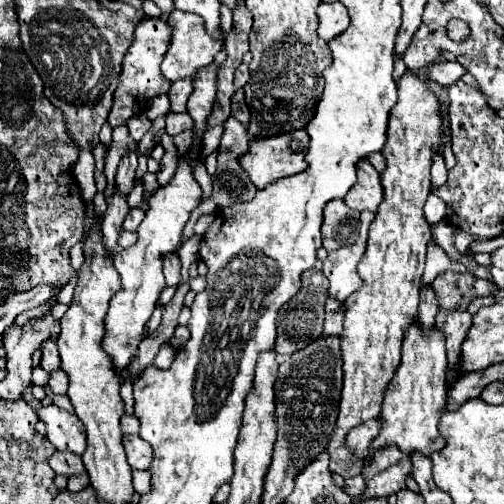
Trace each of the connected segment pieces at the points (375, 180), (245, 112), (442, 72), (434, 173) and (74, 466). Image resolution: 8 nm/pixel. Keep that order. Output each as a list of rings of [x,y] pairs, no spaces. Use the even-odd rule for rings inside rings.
[[[361,161],[359,163],[359,181],[351,189],[351,193],[347,193],[345,203],[351,209],[357,209],[357,211],[367,209],[367,211],[375,213],[379,209],[381,201],[383,201],[381,175],[369,161]]]
[[[237,89],[233,93],[233,99],[231,99],[231,115],[241,121],[243,125],[249,123],[249,109],[245,105],[245,99],[243,99],[243,89]]]
[[[439,61],[429,67],[429,77],[441,85],[455,85],[465,73],[467,71],[459,61]]]
[[[435,157],[435,163],[431,167],[431,185],[433,189],[439,189],[443,185],[443,181],[447,181],[447,167],[445,167],[445,161],[443,157]]]
[[[55,451],[53,457],[51,457],[51,461],[49,461],[49,465],[53,467],[53,471],[57,475],[63,475],[63,477],[85,475],[87,473],[81,457],[75,455],[75,453],[59,453],[59,451]]]

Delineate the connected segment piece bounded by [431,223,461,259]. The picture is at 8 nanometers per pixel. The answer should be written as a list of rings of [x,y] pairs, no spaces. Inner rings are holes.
[[[435,223],[431,225],[431,235],[435,239],[435,243],[439,247],[445,249],[445,253],[451,257],[451,259],[459,259],[461,257],[461,251],[457,251],[457,247],[453,245],[453,227],[443,227],[441,223]]]

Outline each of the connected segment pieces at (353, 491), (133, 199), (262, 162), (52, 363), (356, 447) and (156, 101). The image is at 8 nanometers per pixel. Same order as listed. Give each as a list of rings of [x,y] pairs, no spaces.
[[[357,475],[357,477],[347,479],[345,491],[347,491],[351,497],[359,497],[359,495],[363,493],[363,477],[361,477],[361,475]]]
[[[137,183],[135,187],[133,187],[133,191],[127,195],[127,203],[129,203],[129,209],[137,209],[137,207],[141,207],[141,203],[145,201],[145,193],[143,193],[143,185],[141,183]]]
[[[305,129],[291,131],[285,135],[277,135],[277,137],[269,137],[269,139],[253,139],[249,143],[249,153],[241,159],[241,165],[249,173],[249,179],[259,189],[263,189],[265,185],[269,185],[281,177],[291,177],[295,173],[305,171],[307,169],[307,163],[305,163],[307,149],[309,149],[309,135]]]
[[[47,339],[43,345],[43,359],[41,359],[41,369],[53,373],[55,369],[61,367],[61,361],[59,361],[59,351],[57,351],[57,345],[53,339]]]
[[[377,415],[353,429],[349,429],[347,437],[345,437],[345,447],[353,451],[355,457],[359,459],[365,459],[369,455],[369,447],[373,443],[373,439],[379,435],[381,431],[381,423],[383,423],[383,417]]]
[[[157,95],[157,97],[153,97],[153,99],[149,101],[147,109],[145,109],[145,115],[147,115],[147,119],[151,119],[151,121],[155,121],[157,117],[167,115],[167,113],[169,113],[169,97],[167,97],[167,95]]]

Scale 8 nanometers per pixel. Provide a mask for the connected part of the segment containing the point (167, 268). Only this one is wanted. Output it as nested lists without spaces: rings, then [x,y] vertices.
[[[165,261],[163,263],[163,275],[167,287],[173,287],[181,281],[181,261]]]

